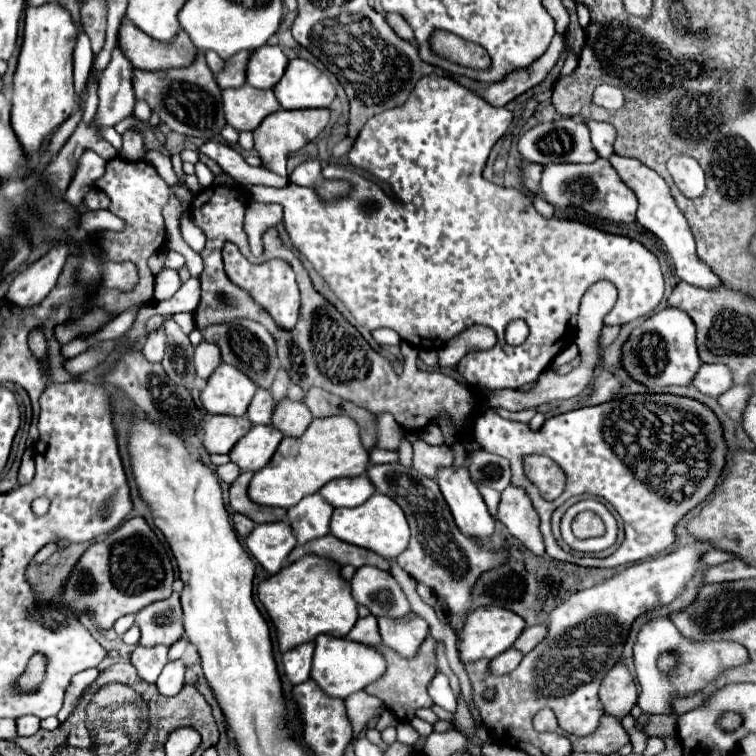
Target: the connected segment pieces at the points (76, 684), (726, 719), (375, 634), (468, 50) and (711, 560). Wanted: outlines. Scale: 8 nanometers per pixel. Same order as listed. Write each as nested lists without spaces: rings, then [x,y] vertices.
[[[91,668],[91,670],[83,670],[83,672],[79,672],[79,674],[75,674],[75,676],[71,678],[71,682],[69,682],[69,686],[67,686],[67,690],[65,690],[63,708],[61,708],[59,714],[57,714],[57,720],[59,720],[59,722],[65,722],[65,720],[67,720],[67,716],[69,716],[69,714],[73,712],[73,708],[77,706],[77,700],[81,698],[83,690],[85,690],[97,676],[99,676],[99,670],[97,670],[97,668]]]
[[[725,712],[725,714],[719,718],[719,728],[727,730],[727,732],[737,730],[741,724],[743,724],[743,716],[737,714],[737,712]]]
[[[369,614],[365,618],[359,618],[345,638],[351,640],[351,642],[365,644],[365,646],[381,644],[381,636],[379,636],[379,628],[377,628],[377,618],[373,614]]]
[[[435,30],[431,34],[431,50],[435,54],[439,54],[445,60],[451,60],[455,64],[461,66],[469,66],[469,68],[477,68],[477,70],[487,70],[491,66],[491,58],[487,56],[487,52],[471,42],[465,42],[461,38],[457,38],[451,32],[443,32],[443,30]]]
[[[711,550],[711,552],[707,552],[707,558],[703,558],[703,564],[715,566],[715,564],[721,564],[721,562],[727,562],[727,560],[735,560],[735,558],[737,556],[727,552],[727,550]]]

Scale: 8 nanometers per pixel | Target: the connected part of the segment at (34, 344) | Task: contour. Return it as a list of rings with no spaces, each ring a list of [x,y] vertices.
[[[39,330],[31,334],[29,346],[31,346],[31,350],[35,352],[35,356],[39,356],[39,358],[45,358],[45,350],[47,350],[47,344],[45,344],[45,338],[43,338],[43,334],[41,334]]]

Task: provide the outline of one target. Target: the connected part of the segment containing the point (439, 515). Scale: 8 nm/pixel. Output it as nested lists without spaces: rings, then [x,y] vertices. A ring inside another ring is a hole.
[[[381,464],[381,466],[367,466],[367,476],[377,492],[391,496],[401,510],[407,516],[409,528],[411,528],[411,540],[405,552],[397,556],[397,564],[417,582],[429,586],[435,594],[443,596],[447,602],[447,608],[451,616],[455,618],[453,630],[459,630],[463,626],[463,618],[467,612],[467,606],[471,606],[471,586],[475,584],[475,578],[479,578],[481,572],[499,566],[499,562],[507,560],[507,554],[493,554],[479,546],[477,540],[467,538],[459,532],[459,528],[453,522],[453,516],[449,512],[447,502],[443,500],[443,494],[435,480],[417,474],[413,468],[395,464]]]

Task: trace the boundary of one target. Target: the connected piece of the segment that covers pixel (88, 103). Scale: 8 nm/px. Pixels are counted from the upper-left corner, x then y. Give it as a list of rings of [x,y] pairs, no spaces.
[[[91,70],[91,80],[89,80],[89,86],[87,86],[87,92],[85,92],[85,114],[83,114],[85,122],[91,122],[95,118],[97,104],[99,104],[99,96],[97,96],[97,72]]]

